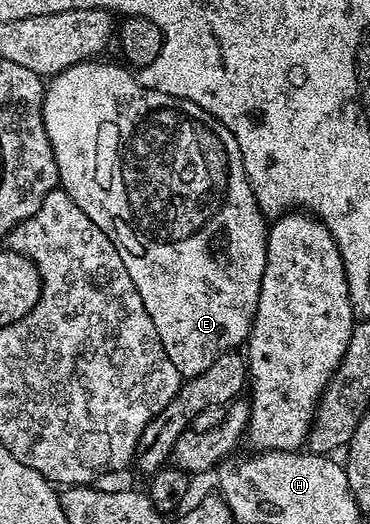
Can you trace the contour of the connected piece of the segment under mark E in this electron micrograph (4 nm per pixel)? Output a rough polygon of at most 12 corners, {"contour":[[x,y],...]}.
{"contour":[[83,61],[59,188],[187,379],[247,342],[270,225],[214,115]]}

